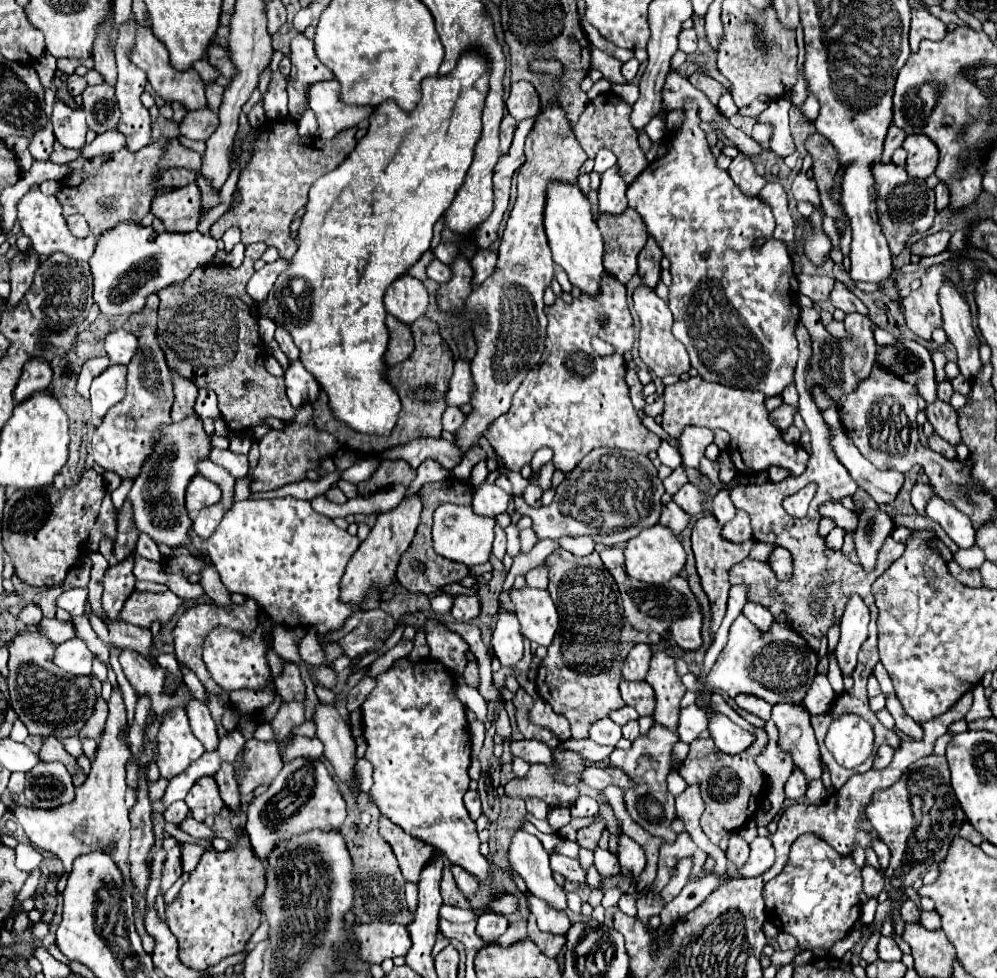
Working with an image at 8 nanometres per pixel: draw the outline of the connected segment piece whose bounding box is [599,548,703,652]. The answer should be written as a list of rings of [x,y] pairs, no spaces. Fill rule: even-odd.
[[[607,548],[607,550],[601,550],[599,556],[601,556],[603,564],[609,568],[609,572],[613,574],[613,578],[619,586],[625,616],[627,616],[629,624],[635,630],[639,630],[639,632],[657,632],[663,640],[675,642],[683,652],[697,650],[703,644],[703,638],[701,638],[701,626],[703,626],[701,606],[695,600],[695,594],[691,592],[689,582],[683,576],[677,574],[677,578],[671,578],[669,582],[651,588],[645,582],[635,582],[635,580],[629,578],[629,574],[625,572],[623,550]]]

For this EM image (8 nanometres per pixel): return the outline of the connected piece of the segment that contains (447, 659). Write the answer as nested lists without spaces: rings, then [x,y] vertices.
[[[433,618],[425,622],[425,632],[427,644],[431,646],[431,658],[445,664],[445,668],[455,676],[461,676],[467,666],[465,658],[465,652],[469,650],[467,642],[457,632],[449,630],[445,624]]]

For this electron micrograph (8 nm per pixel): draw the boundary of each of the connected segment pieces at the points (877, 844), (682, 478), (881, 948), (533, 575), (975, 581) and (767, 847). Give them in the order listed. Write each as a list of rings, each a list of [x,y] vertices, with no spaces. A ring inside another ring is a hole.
[[[875,840],[875,842],[873,842],[873,850],[878,857],[880,866],[886,869],[891,857],[891,853],[887,845],[881,840]]]
[[[679,466],[679,468],[675,468],[667,478],[665,478],[665,490],[673,496],[683,484],[687,484],[689,480],[687,480],[687,472],[685,472],[685,468],[683,466]]]
[[[881,936],[879,944],[877,944],[877,954],[879,954],[881,960],[889,960],[889,962],[891,960],[901,960],[901,956],[903,956],[897,942],[893,938],[885,938],[885,936]]]
[[[543,564],[539,568],[533,568],[525,578],[529,588],[541,588],[541,590],[547,588],[547,568]]]
[[[951,560],[947,566],[949,566],[949,572],[953,572],[953,578],[959,580],[961,584],[973,586],[973,588],[981,586],[981,574],[979,574],[979,570],[963,570],[955,560]]]
[[[757,836],[751,842],[751,856],[747,860],[747,864],[741,868],[741,876],[757,876],[763,874],[765,870],[769,870],[775,862],[775,850],[769,838],[761,838]]]

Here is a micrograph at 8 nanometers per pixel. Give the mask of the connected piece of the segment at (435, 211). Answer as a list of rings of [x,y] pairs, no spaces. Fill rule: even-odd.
[[[471,48],[463,52],[455,70],[445,76],[427,76],[421,82],[423,98],[415,110],[405,112],[393,100],[375,108],[375,114],[369,118],[367,134],[359,140],[349,158],[311,186],[305,214],[301,216],[301,226],[297,230],[299,248],[261,308],[265,318],[289,330],[301,352],[303,366],[327,392],[329,408],[335,418],[357,432],[385,436],[397,422],[401,402],[393,386],[383,378],[383,354],[389,340],[383,296],[391,282],[405,276],[423,252],[429,250],[435,222],[451,206],[457,190],[463,186],[465,174],[473,162],[475,144],[481,138],[481,112],[489,92],[489,76],[489,58],[481,50]],[[295,276],[305,278],[311,296],[311,308],[307,308],[305,314],[291,314],[281,306],[283,292]]]

